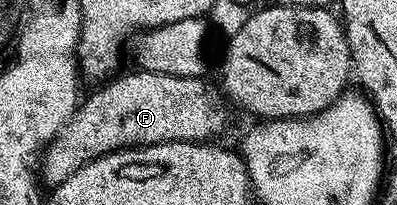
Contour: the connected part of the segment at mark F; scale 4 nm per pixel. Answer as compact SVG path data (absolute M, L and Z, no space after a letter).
M132 71L126 76L114 75L78 103L72 118L40 157L39 176L46 185L62 184L75 170L109 152L140 148L143 144L209 142L228 126L230 105L214 85L213 89L208 84L208 79Z

